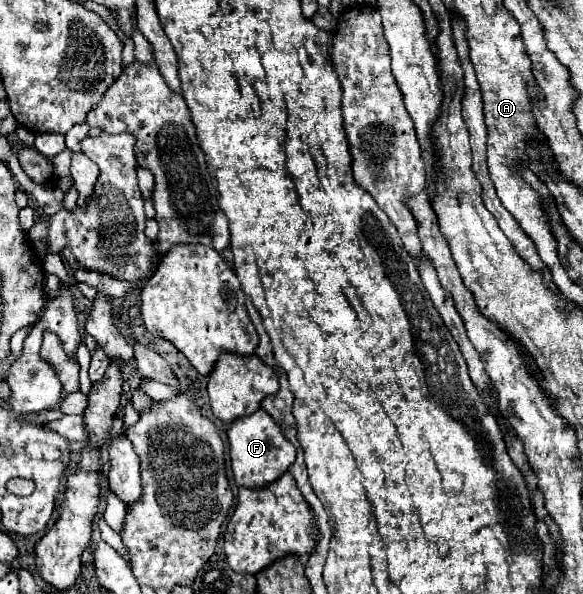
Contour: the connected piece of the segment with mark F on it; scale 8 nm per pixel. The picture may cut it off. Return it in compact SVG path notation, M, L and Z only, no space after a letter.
M265 409L255 411L253 417L249 415L249 419L237 419L237 423L231 423L227 435L231 445L229 455L233 463L235 483L239 487L247 487L247 489L267 487L269 483L277 481L295 461L295 447L283 437L279 425Z

